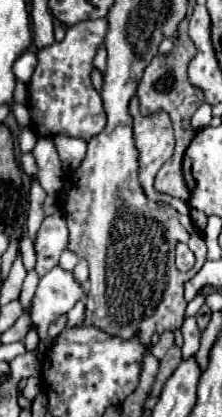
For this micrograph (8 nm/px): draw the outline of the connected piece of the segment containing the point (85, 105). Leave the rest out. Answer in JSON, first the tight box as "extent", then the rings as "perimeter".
{"extent":[26,18,106,142],"perimeter":[[[106,18],[78,22],[66,28],[66,38],[54,42],[38,52],[38,66],[28,84],[26,108],[30,112],[32,130],[36,134],[54,138],[58,134],[80,138],[88,142],[106,124],[106,114],[102,108],[102,98],[90,82],[92,58],[102,46],[106,34]]]}

